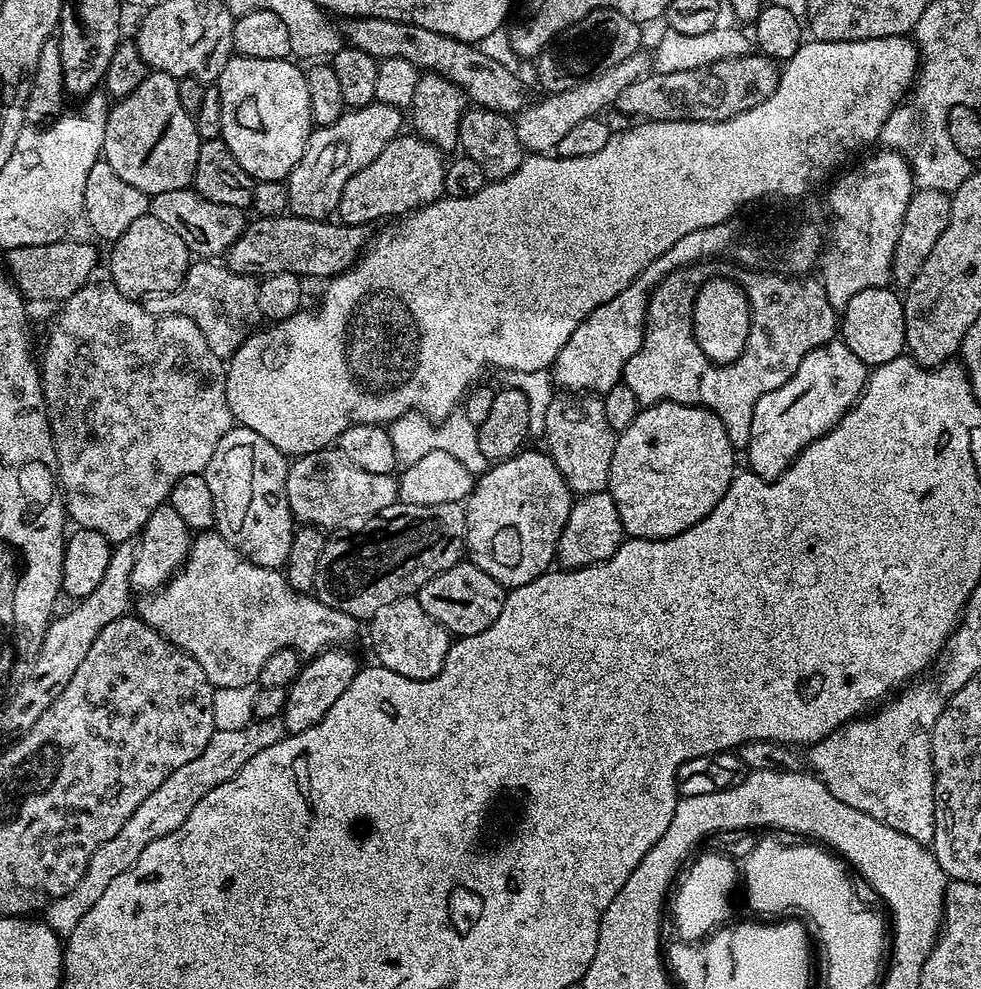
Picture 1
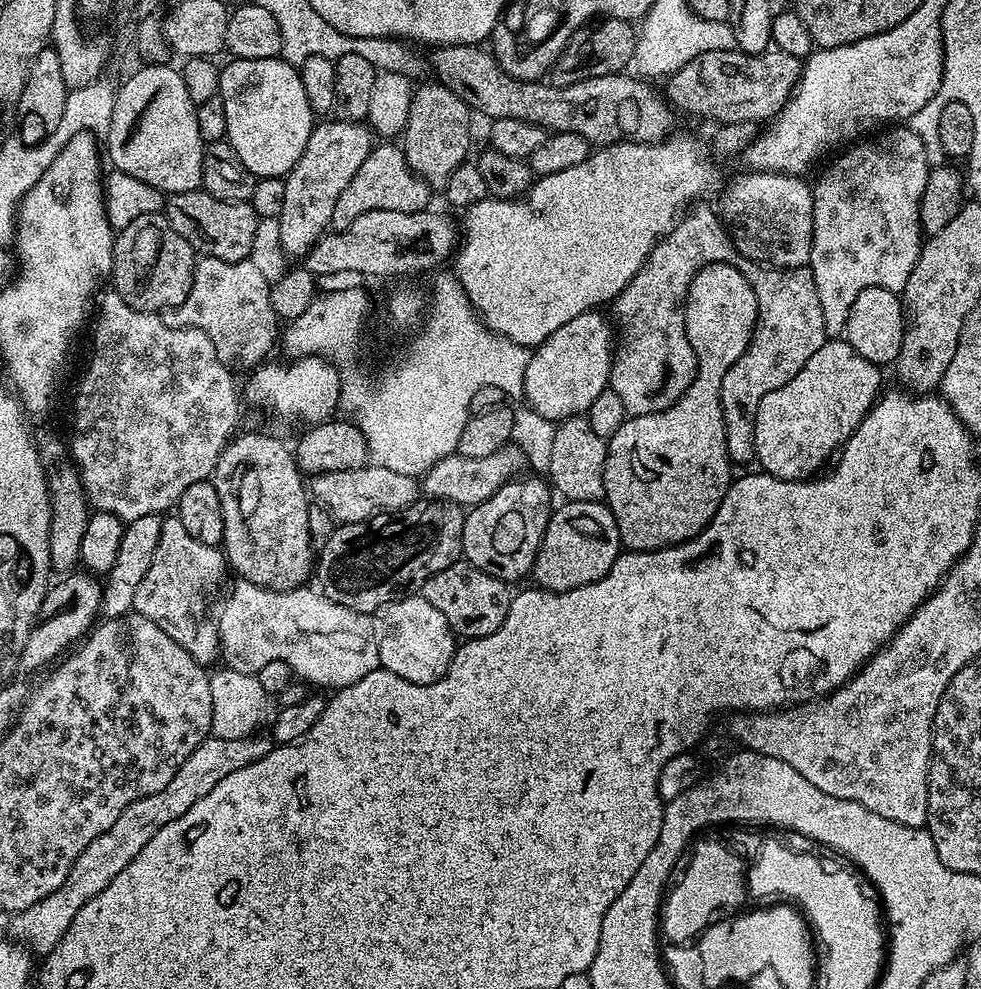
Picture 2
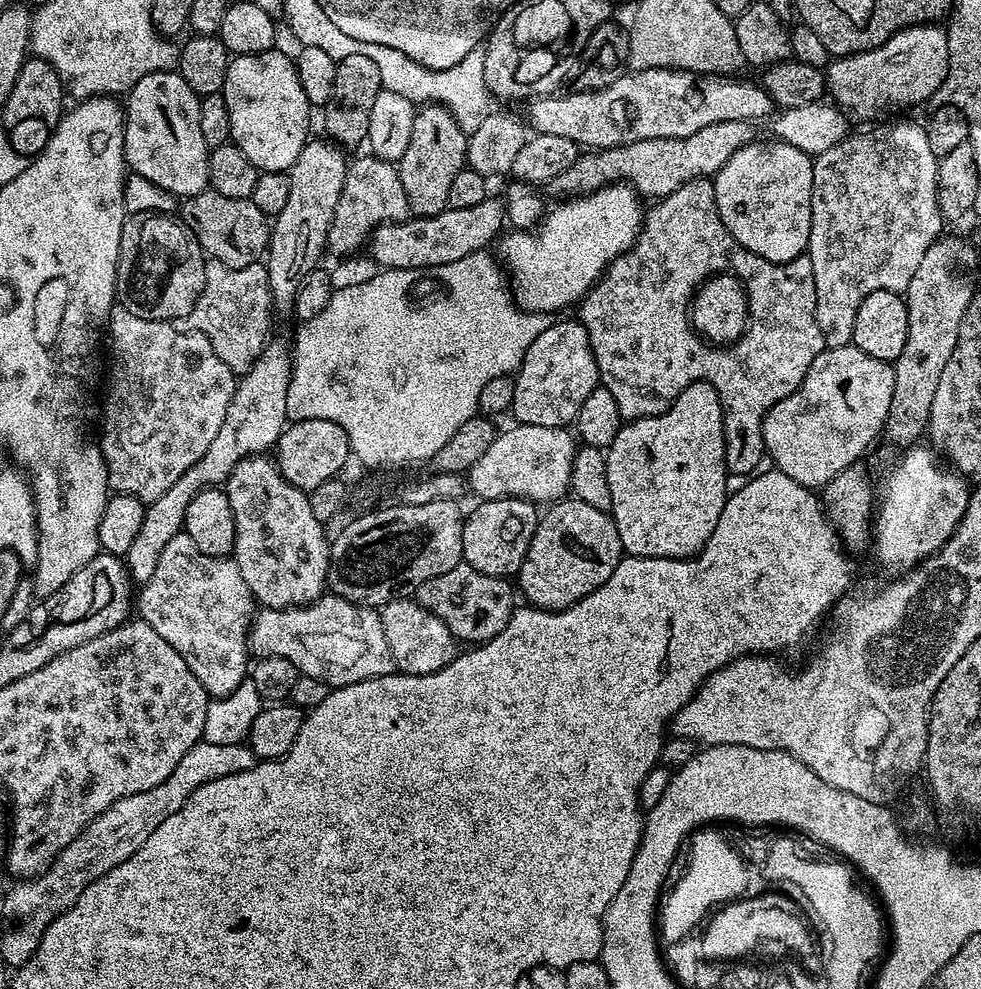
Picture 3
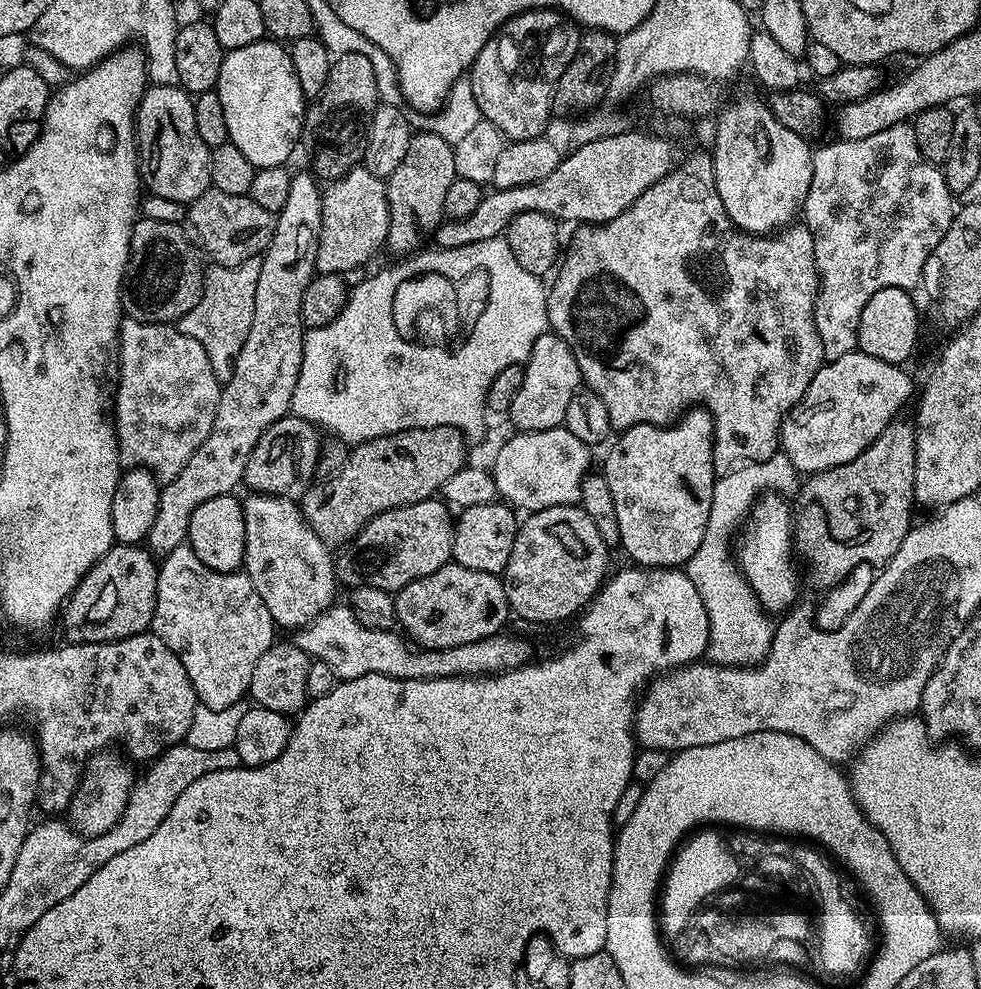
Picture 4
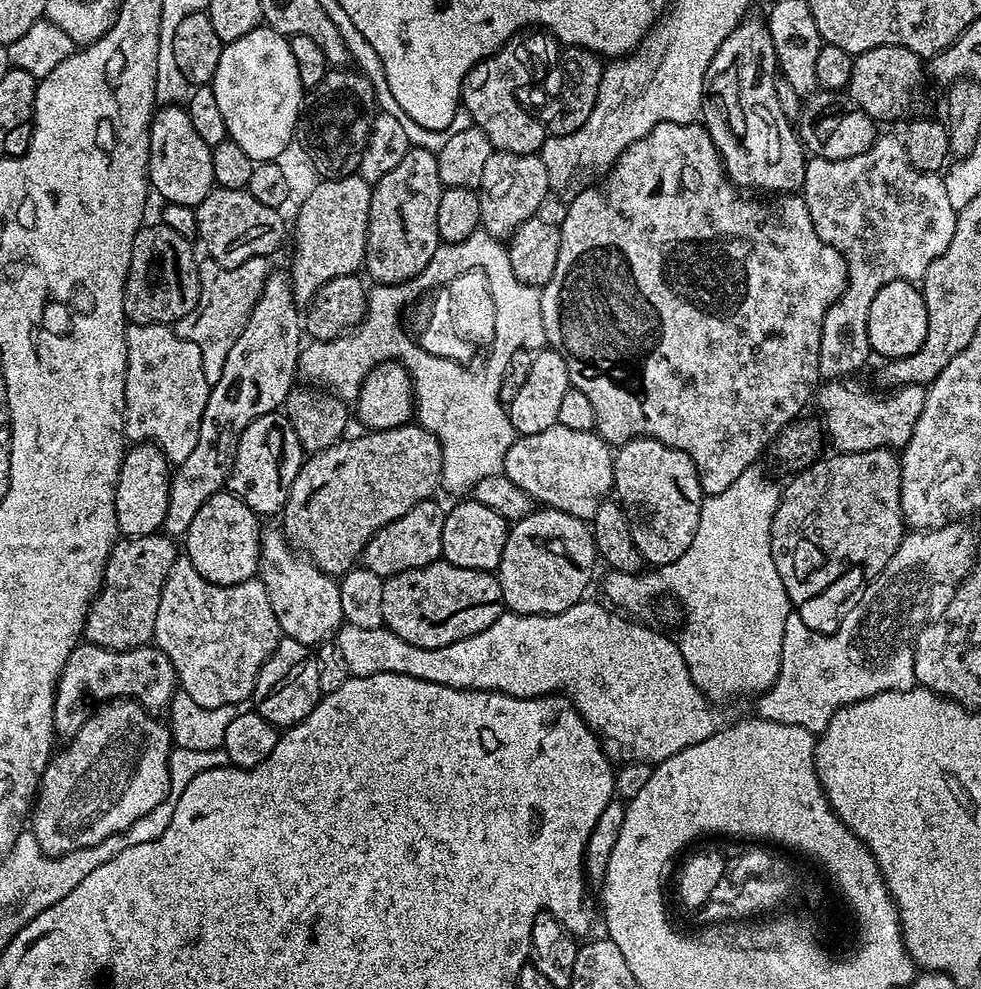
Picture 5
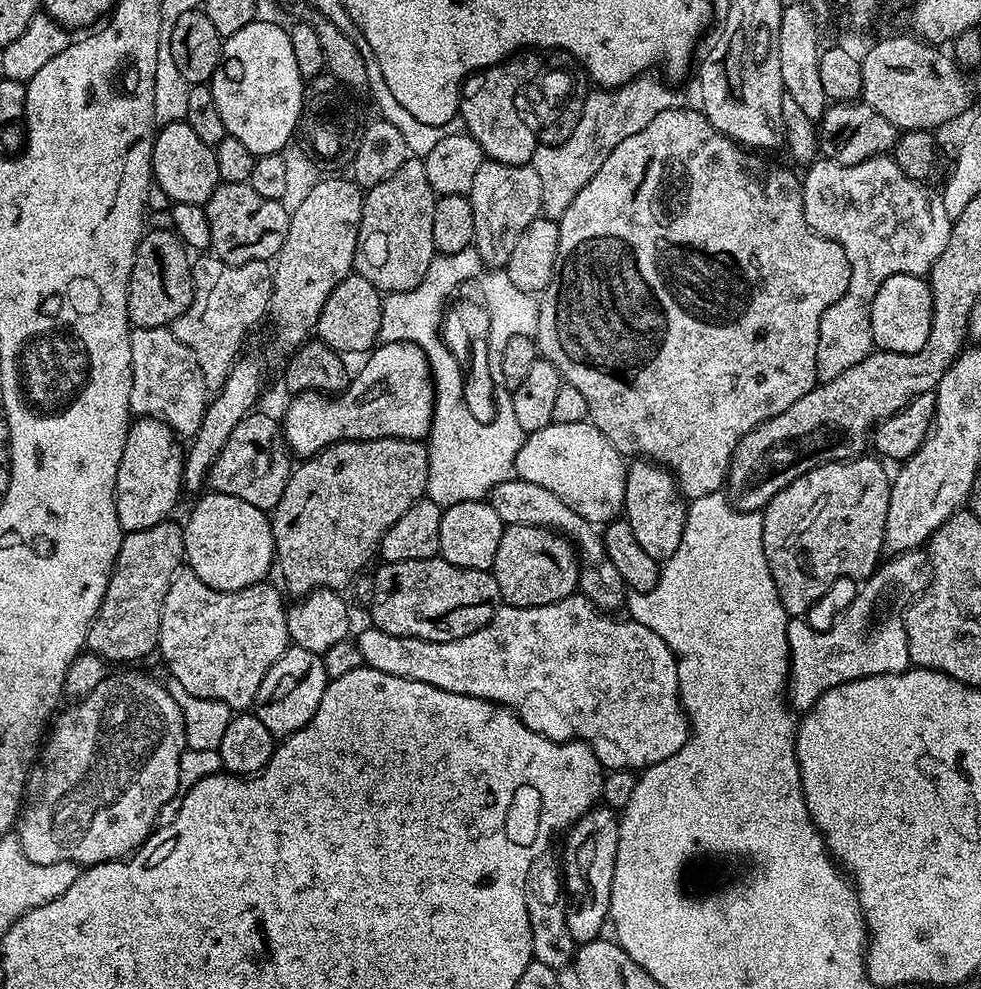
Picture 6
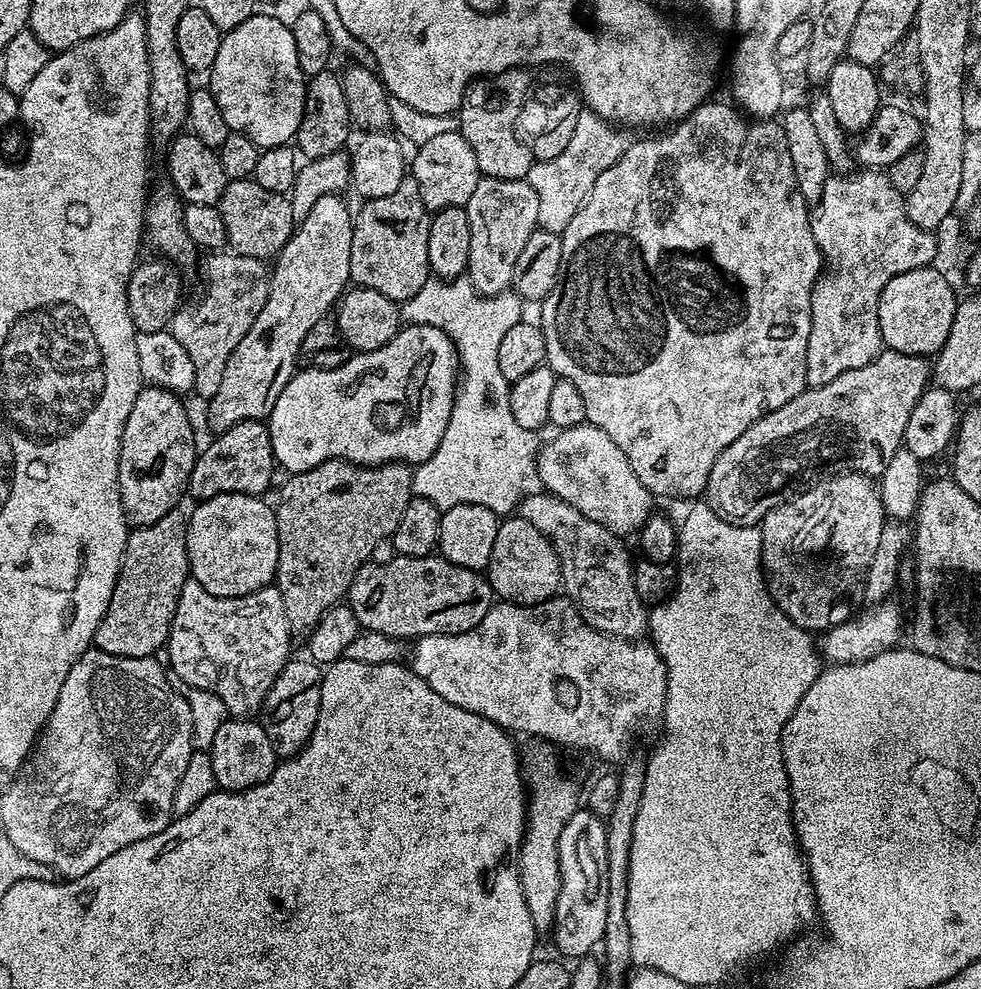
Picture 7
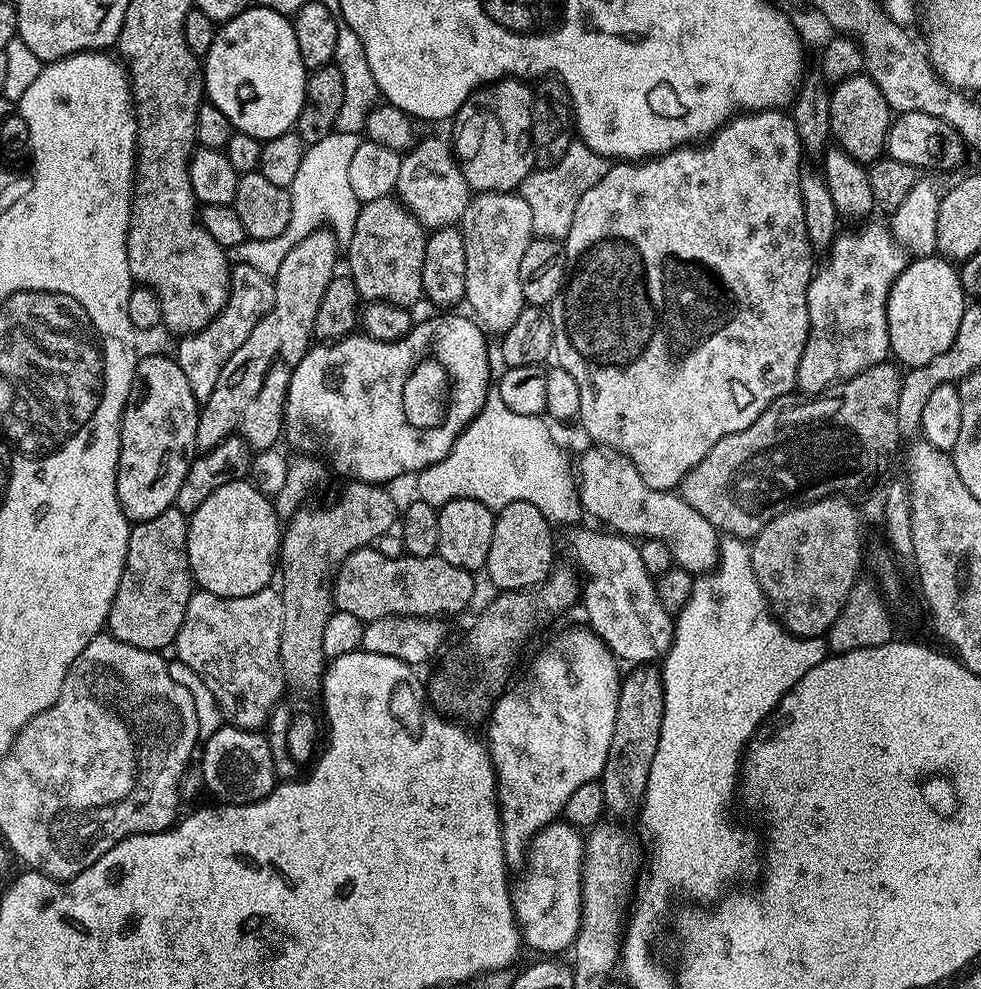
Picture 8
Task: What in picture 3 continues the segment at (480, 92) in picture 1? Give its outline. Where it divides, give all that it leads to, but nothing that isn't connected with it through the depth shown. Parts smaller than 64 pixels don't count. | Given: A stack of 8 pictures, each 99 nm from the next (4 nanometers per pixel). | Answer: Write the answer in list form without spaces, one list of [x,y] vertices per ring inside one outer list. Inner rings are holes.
[[[641,68],[639,70],[628,70],[628,71],[625,71],[625,73],[626,73],[625,76],[617,75],[615,78],[612,78],[612,79],[617,78],[617,80],[612,80],[609,82],[609,84],[602,85],[601,88],[588,88],[585,90],[585,92],[568,92],[565,94],[565,96],[560,96],[561,94],[553,94],[551,96],[535,97],[535,99],[533,99],[531,101],[531,103],[529,103],[527,105],[527,108],[529,107],[528,108],[528,116],[526,115],[527,127],[529,129],[531,129],[531,131],[533,133],[541,132],[542,134],[555,134],[562,138],[570,138],[570,142],[574,142],[578,146],[583,146],[585,149],[599,150],[602,148],[615,148],[617,144],[629,144],[630,142],[642,142],[646,138],[686,138],[686,134],[695,134],[695,132],[697,132],[697,130],[703,130],[704,127],[710,126],[714,122],[738,122],[739,120],[747,120],[749,122],[757,122],[756,120],[762,119],[763,116],[765,116],[765,118],[771,117],[774,112],[774,103],[772,101],[771,95],[768,92],[765,92],[763,87],[761,87],[761,85],[759,83],[757,83],[757,81],[755,79],[754,79],[754,81],[752,81],[752,80],[731,80],[733,77],[728,74],[705,74],[702,72],[687,72],[686,70],[682,70],[681,68]]]

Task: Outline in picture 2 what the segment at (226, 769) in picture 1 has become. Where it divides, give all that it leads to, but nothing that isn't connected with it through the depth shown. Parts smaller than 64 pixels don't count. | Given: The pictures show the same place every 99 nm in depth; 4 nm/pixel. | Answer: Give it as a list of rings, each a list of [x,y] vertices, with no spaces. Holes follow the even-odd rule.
[[[253,734],[246,738],[218,738],[209,735],[194,750],[194,754],[190,754],[190,758],[182,762],[178,774],[174,774],[174,778],[170,778],[170,782],[166,782],[166,786],[162,786],[158,794],[150,794],[126,806],[126,810],[122,810],[122,818],[118,818],[118,822],[114,822],[114,826],[110,826],[106,834],[94,838],[94,842],[90,842],[90,846],[82,850],[58,890],[42,898],[42,902],[34,902],[34,906],[11,917],[11,935],[35,953],[47,954],[54,950],[62,934],[66,934],[70,922],[74,922],[74,914],[78,914],[78,910],[82,910],[82,906],[86,906],[86,902],[90,902],[94,894],[106,890],[106,886],[110,886],[116,875],[126,870],[138,850],[142,850],[142,846],[146,846],[146,842],[150,842],[150,838],[154,838],[154,834],[158,834],[162,826],[174,822],[174,818],[182,818],[182,814],[186,814],[186,810],[190,810],[190,806],[194,806],[198,798],[206,798],[206,794],[210,794],[210,790],[214,790],[214,786],[218,786],[218,782],[222,782],[226,774],[234,774],[234,770],[242,770],[242,766],[250,766],[250,762],[258,762],[272,752],[274,741],[271,735],[260,735]]]

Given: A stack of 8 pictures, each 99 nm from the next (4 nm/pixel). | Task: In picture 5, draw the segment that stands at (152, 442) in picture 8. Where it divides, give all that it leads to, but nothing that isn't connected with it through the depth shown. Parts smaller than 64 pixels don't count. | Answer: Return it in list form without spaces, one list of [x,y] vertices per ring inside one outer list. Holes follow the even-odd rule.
[[[136,442],[125,451],[116,483],[116,530],[121,537],[149,536],[164,527],[170,498],[172,472],[168,459],[156,444]]]

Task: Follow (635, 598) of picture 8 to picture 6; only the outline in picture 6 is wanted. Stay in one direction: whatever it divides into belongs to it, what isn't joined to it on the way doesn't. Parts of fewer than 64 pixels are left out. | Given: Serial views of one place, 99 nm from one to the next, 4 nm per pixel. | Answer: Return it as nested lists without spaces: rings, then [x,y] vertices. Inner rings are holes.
[[[513,478],[502,482],[490,494],[490,502],[494,506],[494,514],[502,518],[504,525],[517,524],[518,526],[538,526],[548,528],[552,532],[558,532],[578,549],[580,562],[580,587],[579,591],[590,601],[595,608],[609,614],[615,613],[615,608],[623,609],[626,604],[626,589],[623,578],[614,570],[614,562],[608,560],[608,554],[604,549],[604,537],[601,529],[592,524],[582,514],[574,514],[558,494],[538,486],[534,482],[526,482],[519,478]],[[604,565],[604,576],[600,573],[600,567]]]

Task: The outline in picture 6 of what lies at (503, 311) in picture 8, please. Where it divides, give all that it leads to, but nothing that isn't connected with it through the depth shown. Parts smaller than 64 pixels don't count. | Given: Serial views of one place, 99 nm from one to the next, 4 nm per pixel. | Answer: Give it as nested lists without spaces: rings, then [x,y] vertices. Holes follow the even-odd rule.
[[[485,158],[482,166],[478,166],[478,174],[474,174],[474,186],[466,195],[474,210],[474,250],[488,267],[503,269],[526,226],[541,215],[544,207],[542,182],[527,164],[503,164]]]

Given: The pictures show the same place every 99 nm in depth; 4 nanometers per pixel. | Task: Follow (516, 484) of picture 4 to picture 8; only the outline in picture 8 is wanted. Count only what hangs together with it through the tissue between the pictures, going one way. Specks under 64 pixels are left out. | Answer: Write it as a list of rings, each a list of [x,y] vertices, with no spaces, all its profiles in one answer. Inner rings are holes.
[[[592,446],[589,449],[589,452],[581,454],[580,465],[577,463],[574,468],[581,506],[588,516],[590,514],[594,519],[601,520],[601,522],[596,522],[621,536],[629,538],[640,536],[639,538],[644,540],[662,542],[666,546],[666,550],[670,550],[673,565],[685,568],[687,572],[703,574],[711,572],[716,567],[716,562],[720,558],[721,537],[718,535],[716,527],[710,522],[706,522],[706,518],[702,518],[702,514],[698,514],[698,510],[694,510],[694,506],[687,504],[683,496],[675,491],[663,492],[646,486],[646,482],[642,482],[642,474],[638,474],[638,470],[622,453],[599,446]]]

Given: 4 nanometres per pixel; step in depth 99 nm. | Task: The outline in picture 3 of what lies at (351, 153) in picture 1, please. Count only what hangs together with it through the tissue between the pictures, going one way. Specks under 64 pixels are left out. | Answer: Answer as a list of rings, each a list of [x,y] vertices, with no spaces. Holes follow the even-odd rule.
[[[312,138],[304,145],[302,154],[298,154],[288,172],[290,195],[282,214],[274,217],[266,249],[272,307],[277,313],[291,313],[295,309],[296,295],[302,282],[321,263],[320,255],[325,255],[334,206],[338,206],[342,182],[346,182],[349,161],[344,160],[344,156],[345,149],[339,144],[324,138]]]

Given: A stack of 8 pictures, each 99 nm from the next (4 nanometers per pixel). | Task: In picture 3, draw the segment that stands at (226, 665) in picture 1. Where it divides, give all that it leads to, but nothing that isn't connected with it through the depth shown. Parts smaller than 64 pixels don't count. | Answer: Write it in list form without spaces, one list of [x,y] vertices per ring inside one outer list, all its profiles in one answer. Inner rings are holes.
[[[331,594],[299,608],[261,607],[253,615],[248,634],[250,652],[256,658],[286,658],[286,662],[296,667],[299,675],[318,678],[329,689],[390,676],[397,671],[397,667],[380,615],[376,608],[364,608]]]

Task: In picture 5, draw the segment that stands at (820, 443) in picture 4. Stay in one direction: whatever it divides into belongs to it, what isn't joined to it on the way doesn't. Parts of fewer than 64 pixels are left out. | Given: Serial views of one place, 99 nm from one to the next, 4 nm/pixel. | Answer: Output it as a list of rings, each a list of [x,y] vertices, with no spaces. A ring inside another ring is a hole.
[[[841,378],[821,383],[814,396],[814,404],[824,411],[823,427],[837,453],[865,452],[885,446],[900,450],[910,442],[910,434],[914,434],[914,426],[918,422],[918,414],[922,414],[927,393],[928,389],[923,384],[906,384],[895,389],[891,393],[893,396],[884,400],[882,393],[871,392],[856,378]]]

